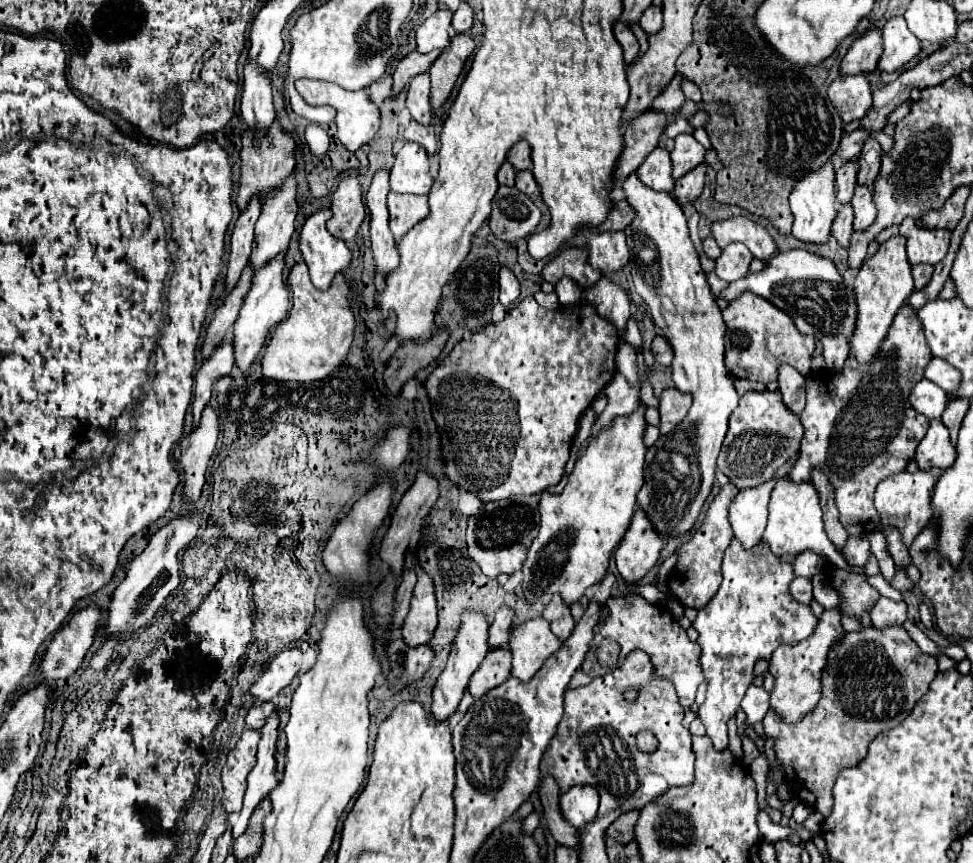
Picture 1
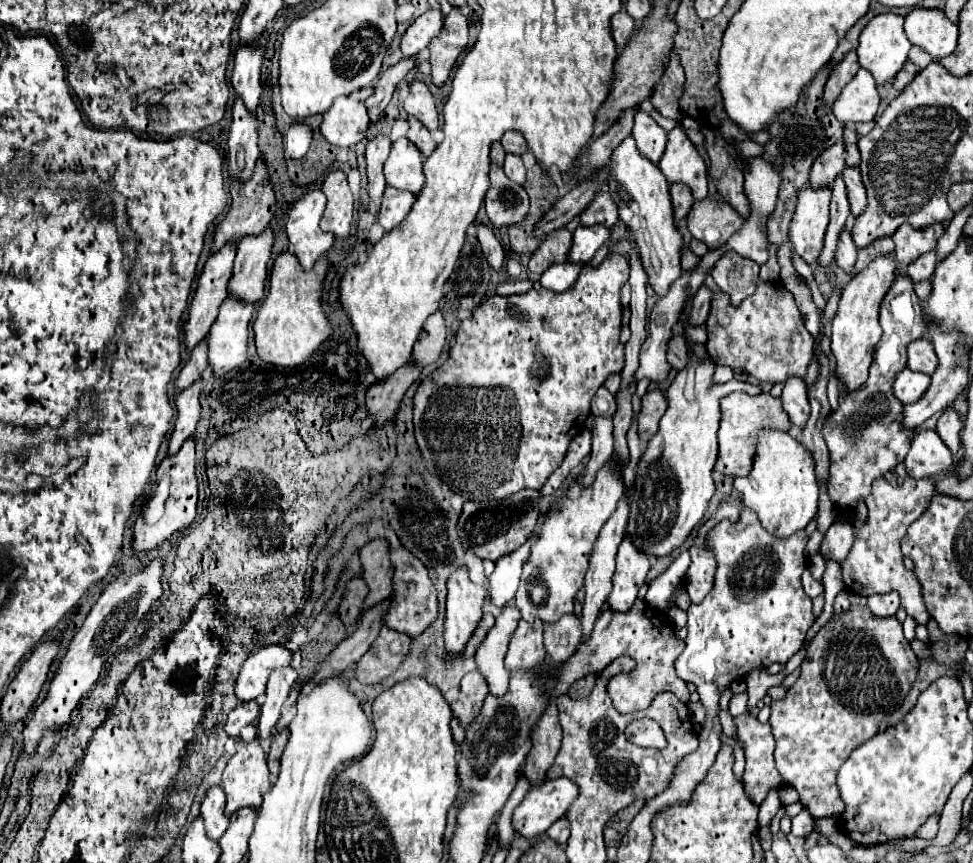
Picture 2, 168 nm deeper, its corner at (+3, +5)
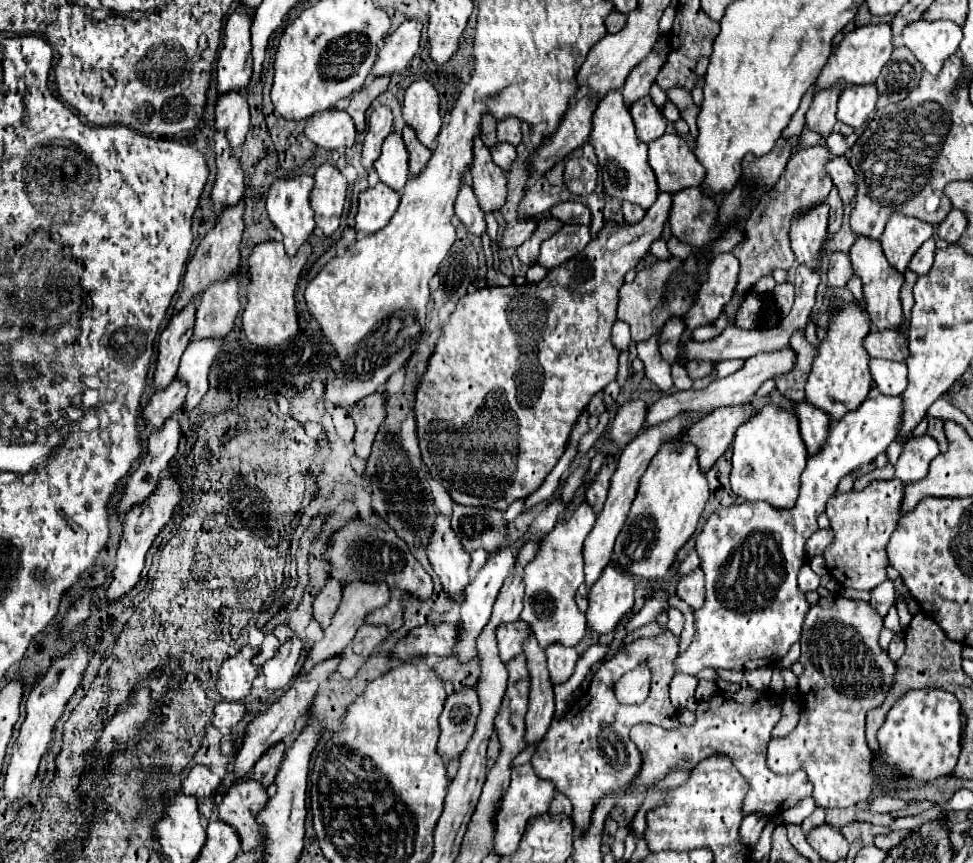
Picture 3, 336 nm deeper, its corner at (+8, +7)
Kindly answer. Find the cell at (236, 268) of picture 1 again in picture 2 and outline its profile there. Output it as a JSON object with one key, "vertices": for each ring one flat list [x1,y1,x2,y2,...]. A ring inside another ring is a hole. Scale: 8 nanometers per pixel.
{"vertices":[[229,244,229,246,223,246,223,250,219,250,217,254,209,256,209,260,207,260,207,264,205,264,205,268,203,268,203,274,201,274,201,278,199,278,199,282,197,282,197,290,195,290,193,302,189,304,189,318,187,318,187,322,183,324,183,334,185,334,183,344,185,344,187,350,193,350,193,346,199,344,199,342,207,336,211,324,213,324,215,318,217,318,217,312,219,312,221,302,227,298,227,282,229,282,231,272,233,272,235,250,237,250,235,244,233,244,233,246,231,246,231,244]]}

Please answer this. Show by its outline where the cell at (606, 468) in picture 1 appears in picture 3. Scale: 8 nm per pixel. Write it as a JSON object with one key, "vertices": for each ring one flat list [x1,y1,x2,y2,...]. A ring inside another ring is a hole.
{"vertices":[[584,500,576,506,568,520,558,520,554,530,542,540,534,560,524,566,524,610,520,618,534,628,534,636,542,648,552,642,576,646,586,632,586,616,580,614,574,602,576,588,584,582,584,562,582,562,582,542,592,530,596,520,594,508]]}

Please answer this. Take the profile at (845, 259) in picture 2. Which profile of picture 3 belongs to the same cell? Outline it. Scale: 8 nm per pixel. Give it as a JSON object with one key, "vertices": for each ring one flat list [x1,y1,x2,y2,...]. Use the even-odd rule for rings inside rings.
{"vertices":[[834,252,828,264,828,286,846,286,852,276,852,262,848,252]]}

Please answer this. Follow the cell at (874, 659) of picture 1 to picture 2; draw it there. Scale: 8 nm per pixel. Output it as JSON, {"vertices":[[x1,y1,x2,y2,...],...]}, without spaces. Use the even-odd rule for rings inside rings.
{"vertices":[[867,606,833,614,815,634,801,662,799,680,787,690,785,700,771,702,769,718,775,734,775,768,799,792,801,804,813,818,843,812,835,784,839,768,859,744,877,734,879,722,903,704,917,668,901,622,895,616,873,616]]}

